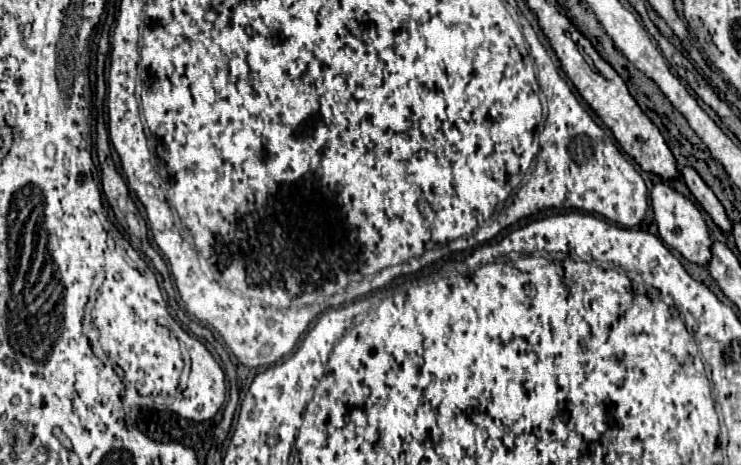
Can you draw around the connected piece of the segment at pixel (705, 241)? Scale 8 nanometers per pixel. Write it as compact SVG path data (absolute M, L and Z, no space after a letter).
M664 182L654 184L654 188L650 192L650 200L652 200L652 210L654 210L654 220L658 224L658 234L664 240L664 244L678 250L686 260L706 266L710 260L712 240L708 236L706 222L704 222L700 210L694 206L694 202L690 198L686 198L684 194L676 192L672 186L666 186Z

